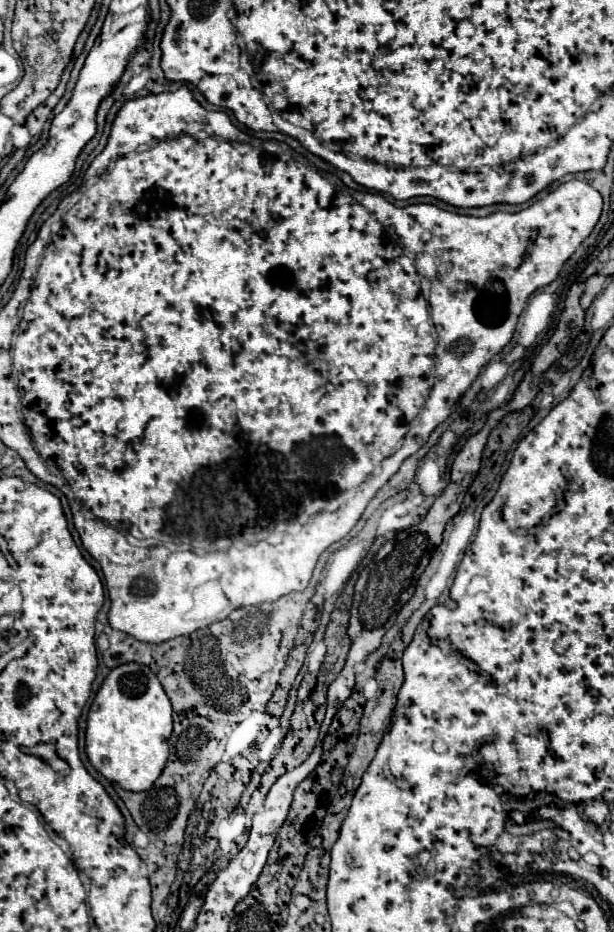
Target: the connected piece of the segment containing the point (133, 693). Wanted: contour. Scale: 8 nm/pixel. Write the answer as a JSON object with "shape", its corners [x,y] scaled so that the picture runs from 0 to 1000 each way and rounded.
{"shape":[[[200,711],[178,720],[168,735],[161,737],[145,767],[142,767],[142,791],[138,791],[138,806],[148,821],[181,836],[184,840],[197,842],[207,849],[236,849],[243,847],[256,832],[262,832],[272,810],[275,810],[275,789],[282,784],[282,769],[279,769],[279,752],[265,741],[256,724],[230,714],[230,711]]]}

